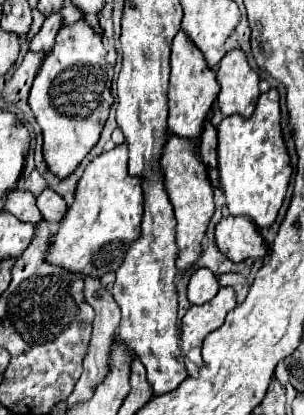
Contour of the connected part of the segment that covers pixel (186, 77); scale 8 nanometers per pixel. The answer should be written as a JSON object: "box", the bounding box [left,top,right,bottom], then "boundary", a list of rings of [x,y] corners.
{"box":[168,31,218,139],"boundary":[[[178,31],[170,49],[172,53],[170,53],[170,89],[168,89],[168,107],[170,107],[168,129],[178,137],[194,139],[200,137],[206,113],[216,101],[218,83],[202,51],[188,39],[186,31]]]}

